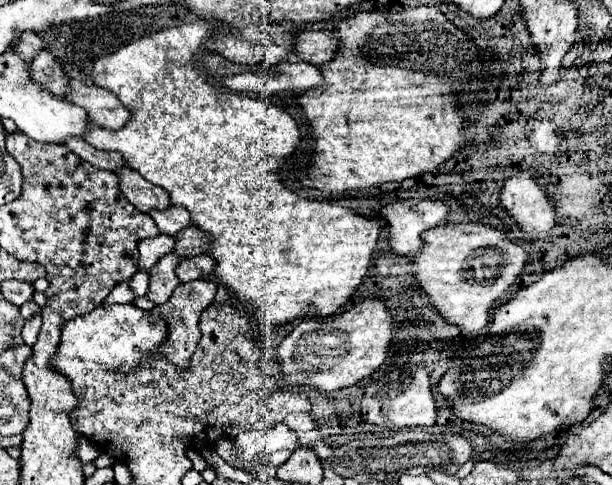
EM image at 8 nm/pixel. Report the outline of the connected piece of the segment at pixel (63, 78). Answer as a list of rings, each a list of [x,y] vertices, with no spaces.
[[[51,50],[39,52],[33,58],[29,72],[33,72],[33,80],[45,84],[45,88],[49,88],[49,92],[55,92],[55,94],[69,94],[71,92],[69,78],[67,78],[65,70],[61,68],[61,64],[51,54]]]

